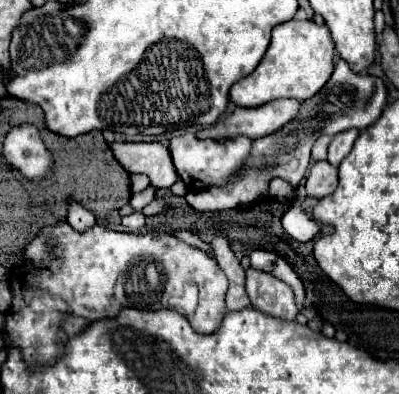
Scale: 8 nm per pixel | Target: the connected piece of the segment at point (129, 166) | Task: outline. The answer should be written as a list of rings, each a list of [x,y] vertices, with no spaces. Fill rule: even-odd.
[[[113,142],[115,160],[131,174],[145,174],[155,188],[171,188],[177,180],[171,154],[163,144]]]

